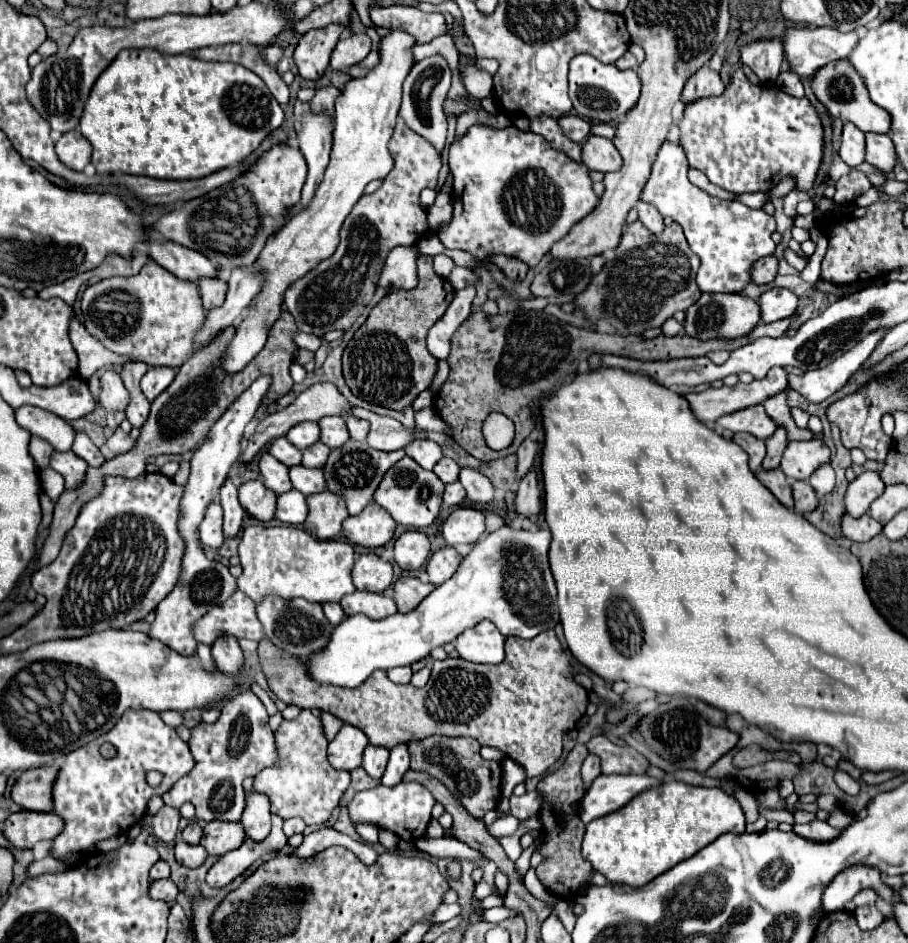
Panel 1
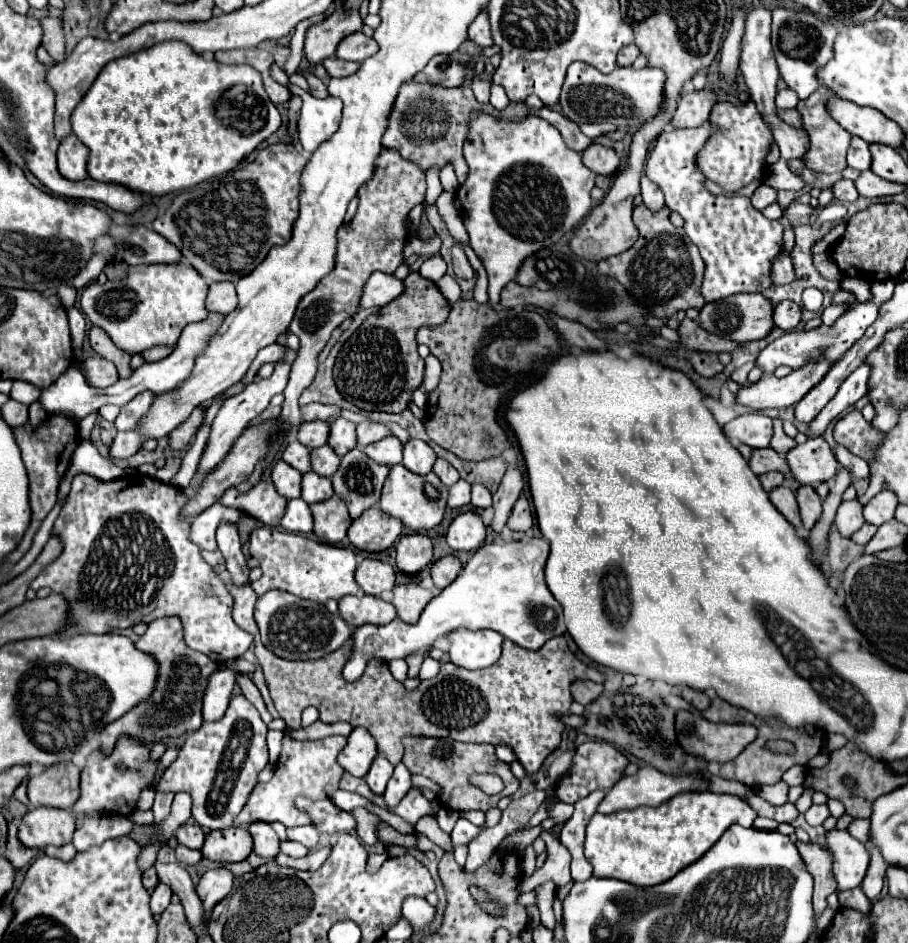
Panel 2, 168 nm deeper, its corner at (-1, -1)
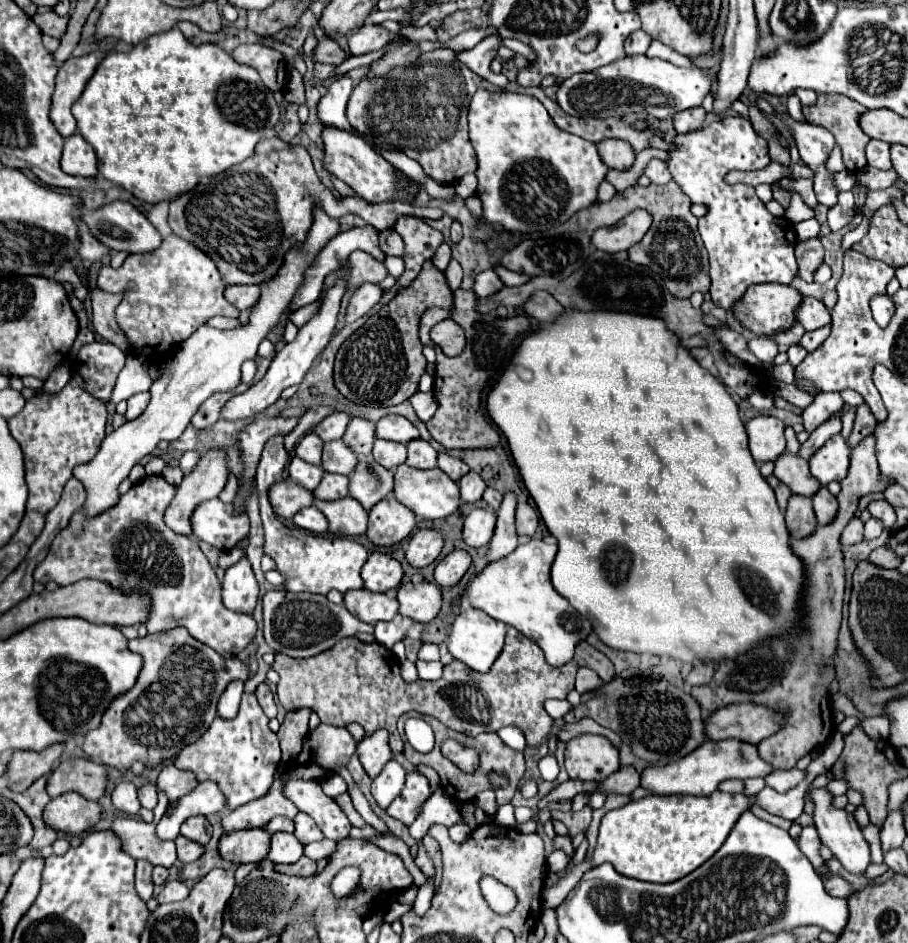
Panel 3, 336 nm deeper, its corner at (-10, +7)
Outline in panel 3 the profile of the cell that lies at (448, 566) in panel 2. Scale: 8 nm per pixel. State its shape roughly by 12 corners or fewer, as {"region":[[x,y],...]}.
{"region":[[455,550],[437,564],[435,582],[455,586],[471,556]]}

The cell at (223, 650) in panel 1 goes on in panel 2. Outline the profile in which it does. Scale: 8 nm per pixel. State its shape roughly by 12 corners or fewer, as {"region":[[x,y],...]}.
{"region":[[244,672],[236,674],[242,694],[258,708],[262,720],[272,720],[258,688]]}

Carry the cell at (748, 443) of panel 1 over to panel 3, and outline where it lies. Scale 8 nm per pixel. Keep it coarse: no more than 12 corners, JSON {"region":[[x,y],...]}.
{"region":[[783,454],[775,478],[793,494],[811,498],[821,482],[809,464],[795,454]]}

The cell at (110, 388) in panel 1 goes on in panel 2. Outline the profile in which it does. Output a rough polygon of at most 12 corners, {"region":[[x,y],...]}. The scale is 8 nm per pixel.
{"region":[[88,358],[88,384],[108,388],[118,380],[116,366]]}

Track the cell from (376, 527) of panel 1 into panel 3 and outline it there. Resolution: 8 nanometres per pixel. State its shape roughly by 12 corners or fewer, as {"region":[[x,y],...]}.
{"region":[[389,496],[369,510],[367,538],[403,542],[415,530],[413,510]]}

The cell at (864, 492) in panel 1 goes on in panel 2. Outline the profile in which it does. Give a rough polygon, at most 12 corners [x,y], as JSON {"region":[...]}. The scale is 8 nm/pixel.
{"region":[[858,498],[842,502],[836,526],[852,536],[864,524]]}

